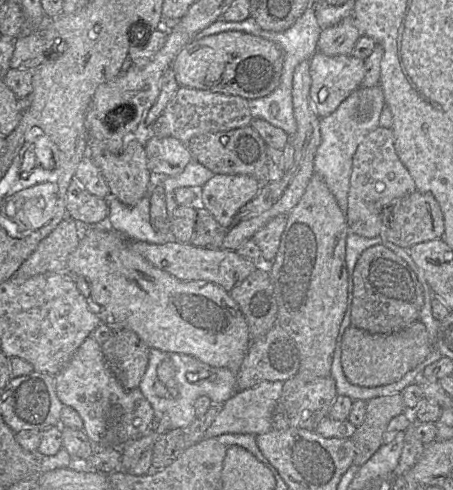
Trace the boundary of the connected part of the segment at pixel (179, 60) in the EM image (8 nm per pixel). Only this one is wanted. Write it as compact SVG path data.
M226 31L194 39L177 54L171 68L179 87L251 100L268 96L275 90L283 61L282 49L273 42L241 31Z

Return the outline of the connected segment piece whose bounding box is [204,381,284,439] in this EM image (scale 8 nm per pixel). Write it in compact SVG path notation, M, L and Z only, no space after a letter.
M262 381L253 388L236 392L219 407L216 418L205 431L204 439L217 438L223 434L261 435L272 429L272 415L281 396L284 382Z

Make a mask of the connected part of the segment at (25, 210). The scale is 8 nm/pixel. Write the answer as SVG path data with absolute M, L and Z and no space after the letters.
M46 181L29 189L24 189L8 198L16 203L16 217L7 215L8 219L18 225L23 232L36 230L51 220L56 204L56 183Z

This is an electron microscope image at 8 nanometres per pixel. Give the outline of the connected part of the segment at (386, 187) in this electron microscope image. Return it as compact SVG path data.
M377 127L362 140L353 155L345 212L349 231L366 238L380 236L385 209L393 200L414 191L415 183L397 155L392 128Z

